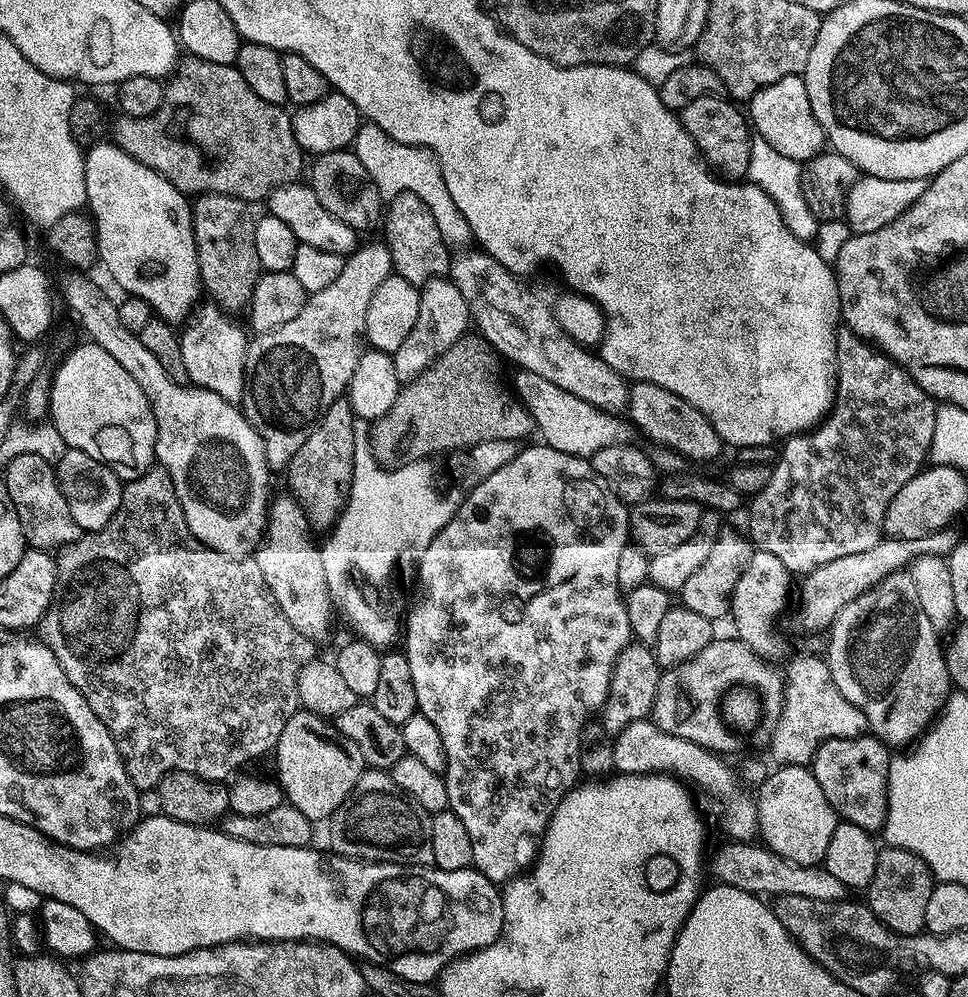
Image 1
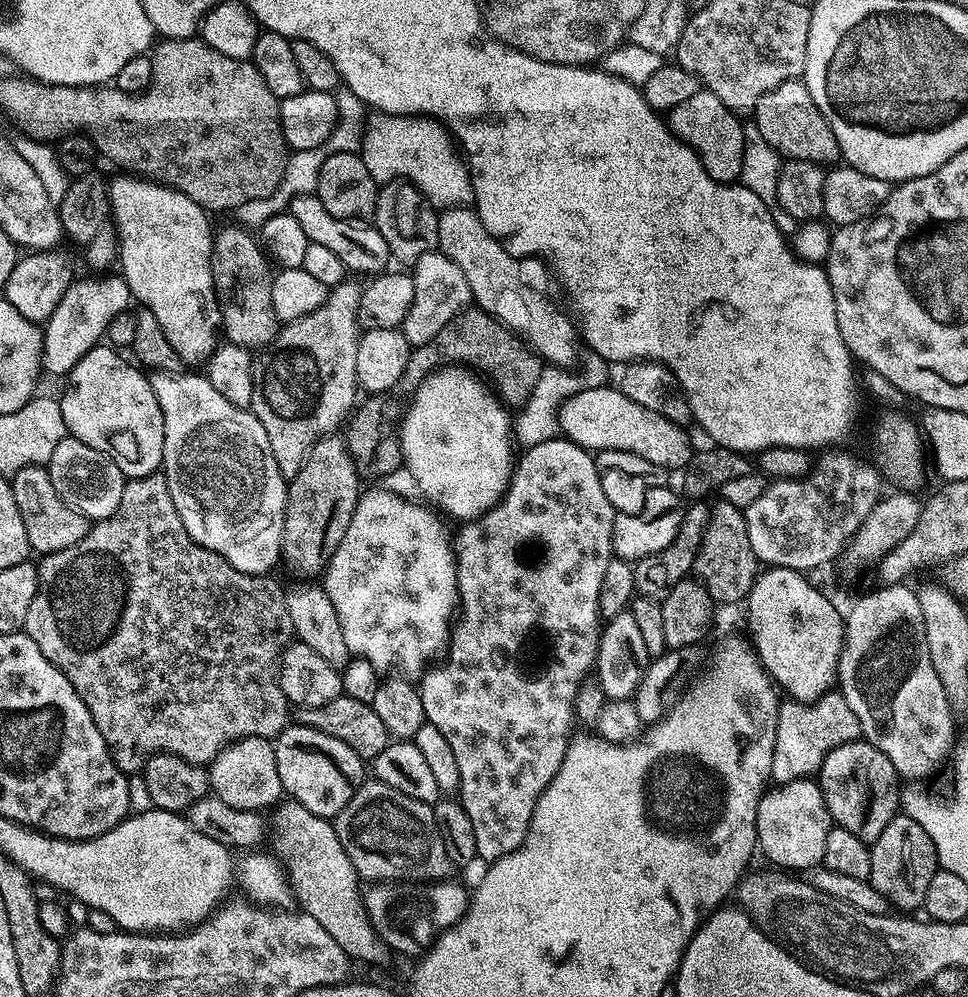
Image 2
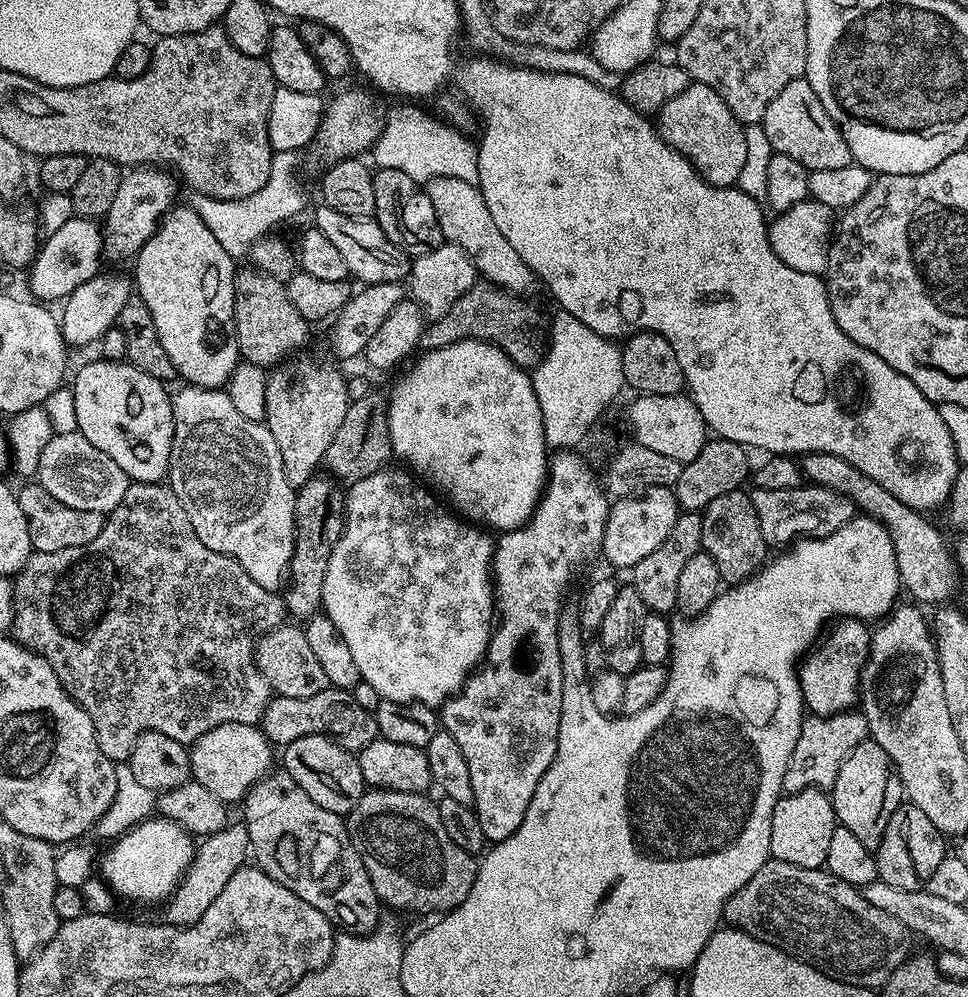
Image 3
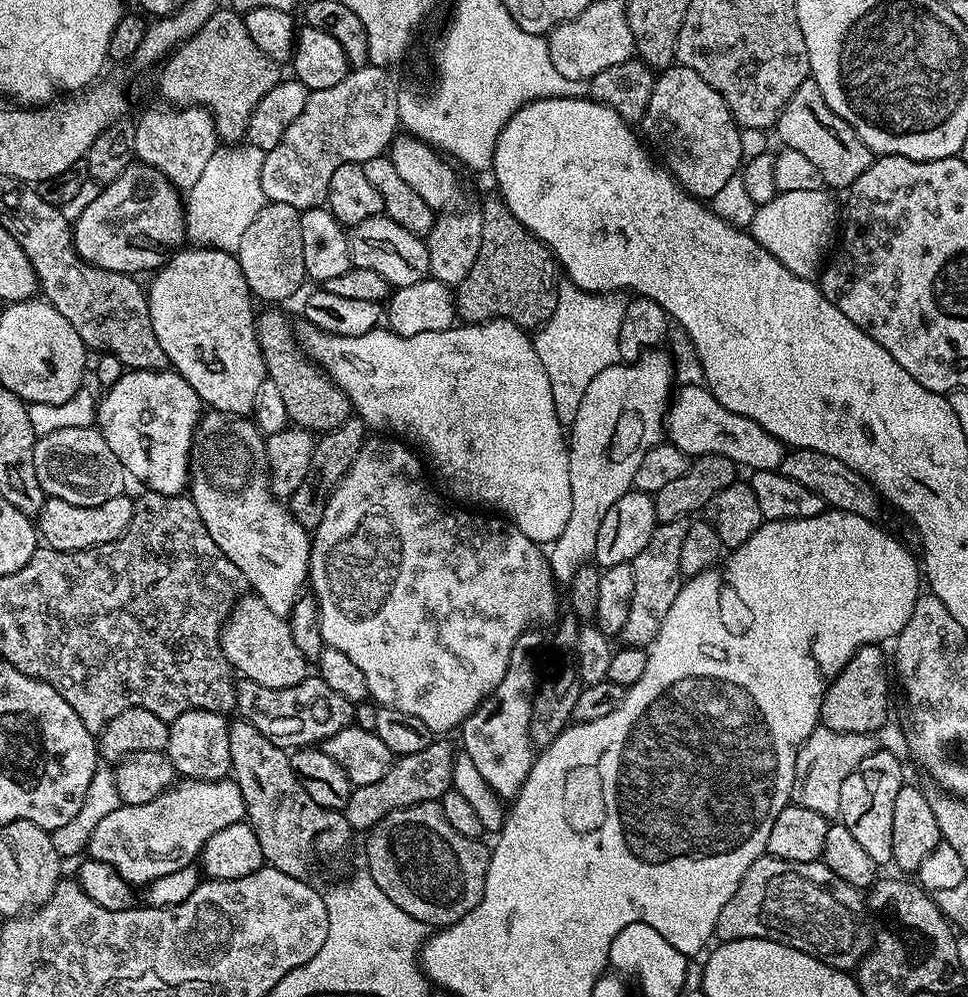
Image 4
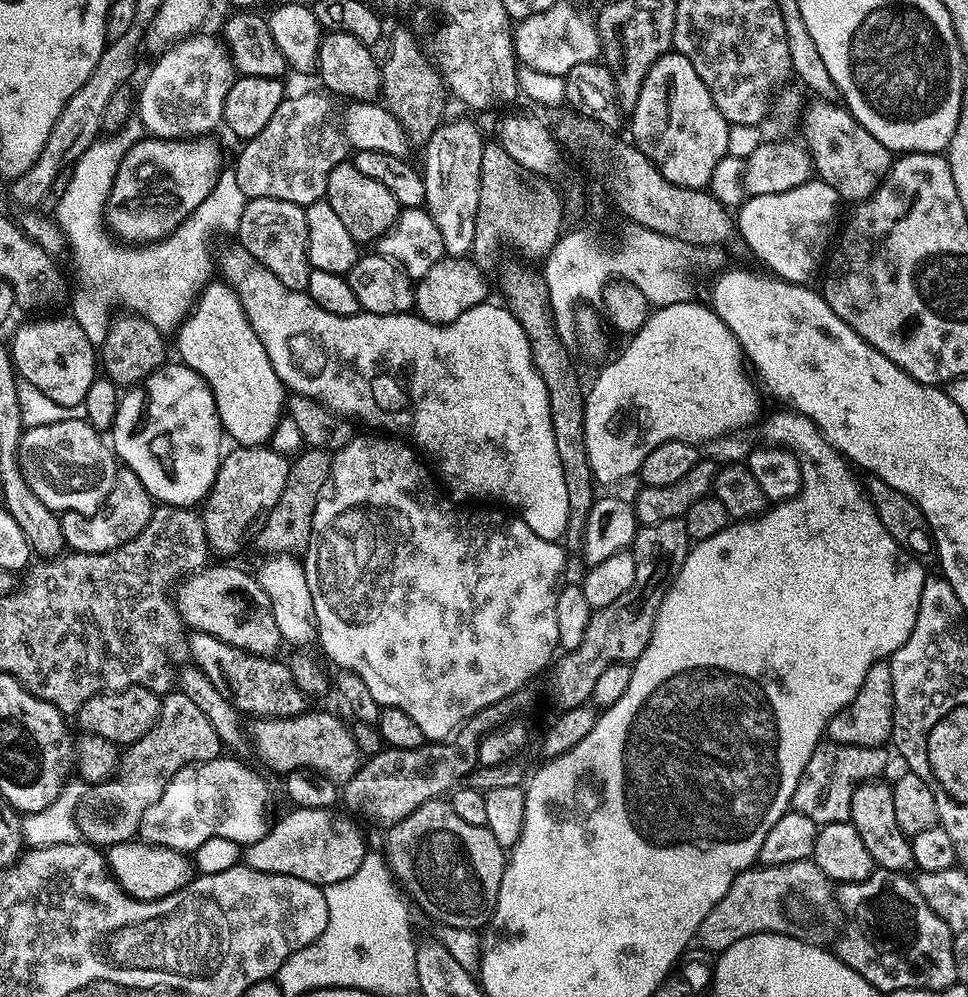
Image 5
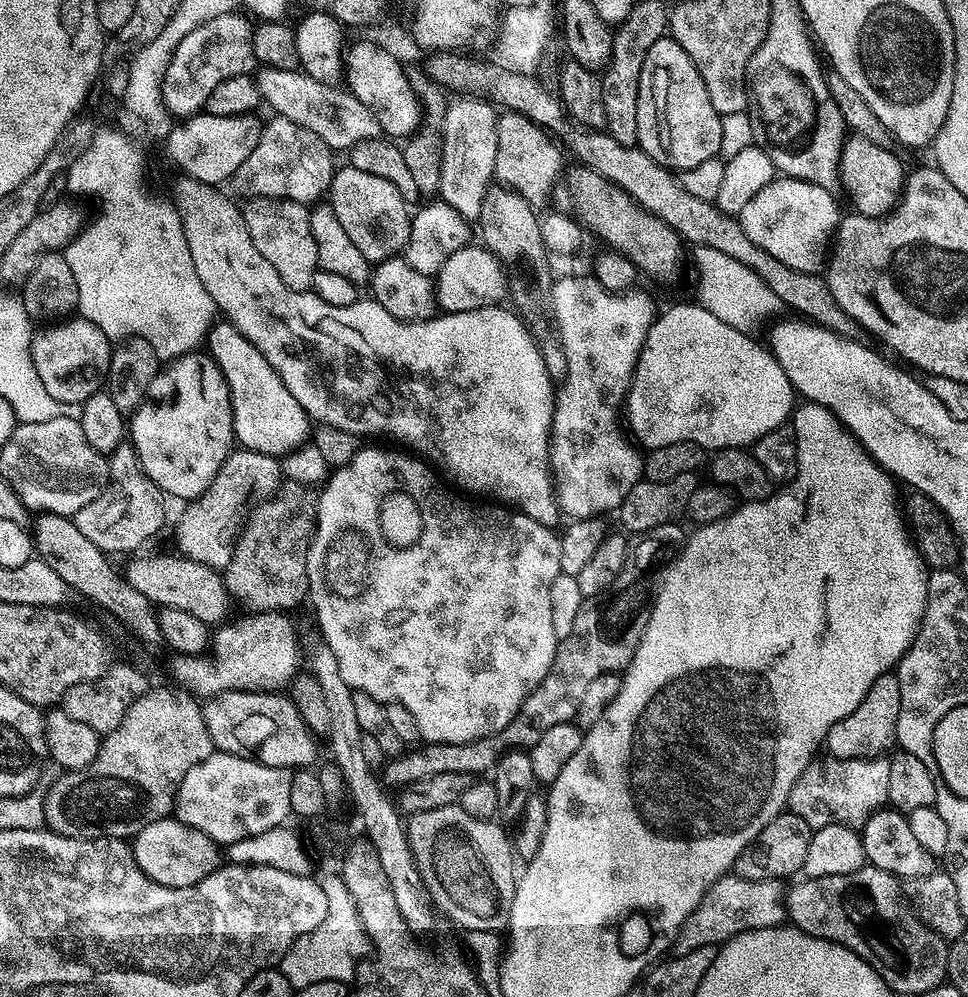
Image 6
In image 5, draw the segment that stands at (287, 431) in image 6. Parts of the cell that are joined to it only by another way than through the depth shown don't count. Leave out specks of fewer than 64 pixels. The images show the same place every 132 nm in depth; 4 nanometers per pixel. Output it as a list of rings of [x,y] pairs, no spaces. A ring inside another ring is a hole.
[[[210,282],[204,287],[203,292],[200,293],[199,300],[196,301],[195,308],[184,317],[183,324],[180,325],[178,331],[175,333],[176,336],[176,348],[174,344],[174,352],[176,352],[182,363],[187,366],[190,370],[194,370],[200,375],[200,377],[206,382],[206,386],[210,386],[210,390],[214,394],[214,402],[216,403],[216,409],[218,410],[218,418],[220,419],[221,429],[225,433],[228,432],[236,439],[237,445],[249,448],[255,444],[267,445],[272,439],[274,434],[274,426],[278,426],[281,416],[285,415],[286,412],[286,389],[282,381],[278,378],[278,374],[274,370],[274,366],[270,366],[270,357],[266,355],[266,346],[262,346],[262,342],[258,342],[258,334],[254,334],[254,326],[250,326],[250,322],[246,318],[246,310],[242,308],[242,302],[235,289],[232,288],[231,284],[227,282]]]

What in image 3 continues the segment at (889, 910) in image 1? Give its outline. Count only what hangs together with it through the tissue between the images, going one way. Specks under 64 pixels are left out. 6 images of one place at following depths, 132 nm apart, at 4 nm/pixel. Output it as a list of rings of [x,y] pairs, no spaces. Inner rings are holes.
[[[901,802],[898,810],[890,814],[890,822],[886,826],[886,834],[882,834],[882,842],[874,849],[876,865],[878,866],[878,879],[890,882],[890,886],[898,886],[898,890],[921,890],[927,885],[930,874],[938,867],[946,855],[944,849],[946,837],[939,832],[926,818],[918,806]]]

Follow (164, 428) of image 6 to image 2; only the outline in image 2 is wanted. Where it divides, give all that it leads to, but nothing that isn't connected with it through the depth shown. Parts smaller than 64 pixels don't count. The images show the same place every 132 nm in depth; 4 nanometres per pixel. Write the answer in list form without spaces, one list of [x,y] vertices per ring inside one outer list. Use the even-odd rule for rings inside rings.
[[[111,346],[91,348],[76,363],[74,370],[68,373],[64,397],[60,396],[58,401],[62,418],[65,419],[67,435],[86,442],[86,446],[94,446],[94,450],[105,452],[126,478],[148,476],[162,465],[162,410],[158,406],[158,398],[154,398],[148,376],[131,359],[123,360],[120,356],[123,355]]]

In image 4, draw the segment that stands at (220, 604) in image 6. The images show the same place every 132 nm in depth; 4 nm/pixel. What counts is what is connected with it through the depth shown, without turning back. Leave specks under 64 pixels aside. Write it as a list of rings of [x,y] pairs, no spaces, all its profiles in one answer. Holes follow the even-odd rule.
[[[254,594],[241,596],[232,607],[232,613],[220,629],[220,648],[228,663],[243,679],[253,680],[262,686],[298,686],[298,682],[310,675],[310,661],[302,658],[298,646],[294,646],[287,619],[274,614],[274,610],[270,610],[270,606]]]

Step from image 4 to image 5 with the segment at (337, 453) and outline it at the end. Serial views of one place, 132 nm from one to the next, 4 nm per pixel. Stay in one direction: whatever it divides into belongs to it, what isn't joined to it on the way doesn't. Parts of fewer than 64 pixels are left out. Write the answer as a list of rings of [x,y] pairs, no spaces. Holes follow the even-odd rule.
[[[305,447],[288,465],[286,490],[282,498],[266,513],[264,529],[260,532],[260,544],[268,554],[300,554],[307,549],[312,537],[314,510],[321,492],[332,478],[333,453]]]

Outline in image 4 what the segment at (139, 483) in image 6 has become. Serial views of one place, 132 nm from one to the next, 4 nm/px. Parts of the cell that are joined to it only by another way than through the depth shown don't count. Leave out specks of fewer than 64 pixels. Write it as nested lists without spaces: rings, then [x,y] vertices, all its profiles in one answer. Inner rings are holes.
[[[121,494],[110,498],[110,502],[102,502],[102,506],[74,506],[70,502],[62,502],[62,498],[47,497],[34,523],[38,536],[47,547],[59,552],[77,552],[87,548],[97,548],[106,542],[114,542],[122,538],[122,534],[130,526],[132,517],[136,515],[133,497]]]

